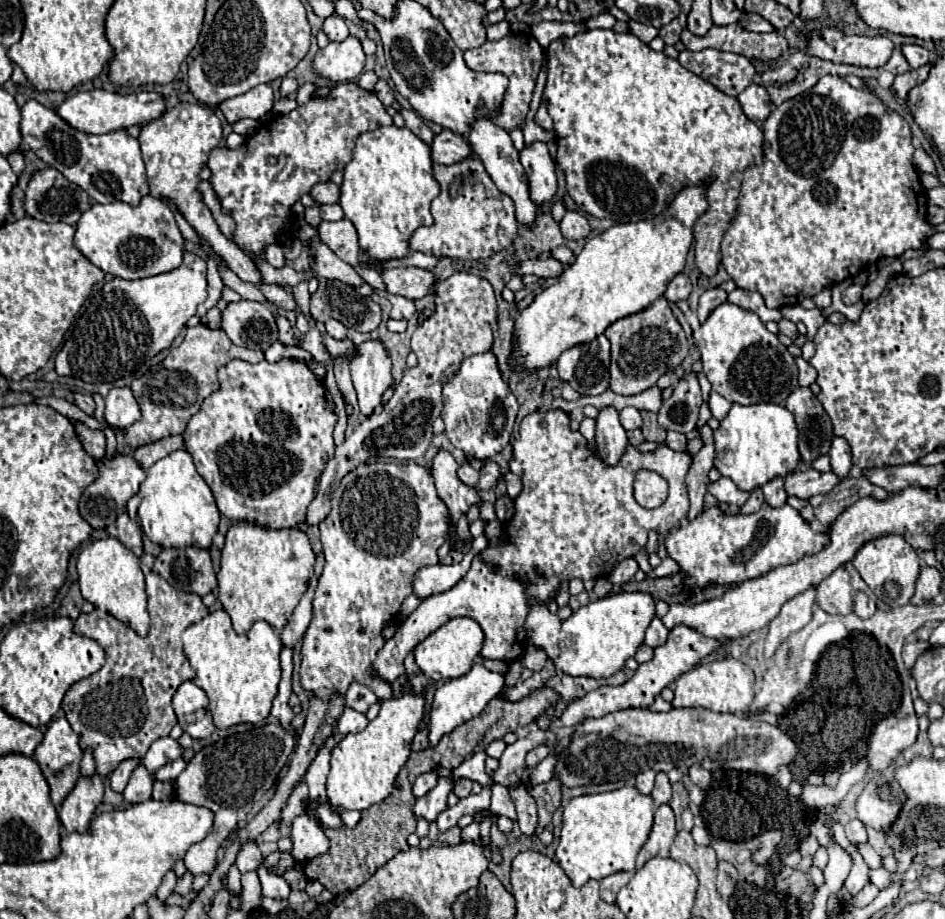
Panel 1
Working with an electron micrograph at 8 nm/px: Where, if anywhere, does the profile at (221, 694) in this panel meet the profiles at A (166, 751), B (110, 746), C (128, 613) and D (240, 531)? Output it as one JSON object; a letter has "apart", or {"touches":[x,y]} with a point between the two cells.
{"A":"apart","B":{"touches":[183,648]},"C":"apart","D":{"touches":[250,627]}}

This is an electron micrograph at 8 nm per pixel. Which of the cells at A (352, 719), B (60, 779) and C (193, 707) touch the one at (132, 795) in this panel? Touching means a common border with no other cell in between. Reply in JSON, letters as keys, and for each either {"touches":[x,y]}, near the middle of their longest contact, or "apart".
{"A":"apart","B":"apart","C":"apart"}

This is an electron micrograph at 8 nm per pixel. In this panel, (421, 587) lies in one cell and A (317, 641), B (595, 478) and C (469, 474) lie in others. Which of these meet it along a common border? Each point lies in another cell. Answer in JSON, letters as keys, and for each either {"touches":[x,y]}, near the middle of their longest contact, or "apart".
{"A":{"touches":[419,570]},"B":{"touches":[460,579]},"C":"apart"}

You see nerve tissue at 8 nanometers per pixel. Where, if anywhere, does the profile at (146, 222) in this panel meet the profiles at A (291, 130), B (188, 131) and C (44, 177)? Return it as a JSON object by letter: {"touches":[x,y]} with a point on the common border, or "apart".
{"A":"apart","B":{"touches":[155,196]},"C":{"touches":[82,213]}}

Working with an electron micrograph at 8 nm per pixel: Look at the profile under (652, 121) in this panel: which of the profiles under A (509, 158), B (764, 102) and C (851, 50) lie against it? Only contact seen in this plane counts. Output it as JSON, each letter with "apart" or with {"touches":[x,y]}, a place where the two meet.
{"A":"apart","B":{"touches":[744,112]},"C":"apart"}

